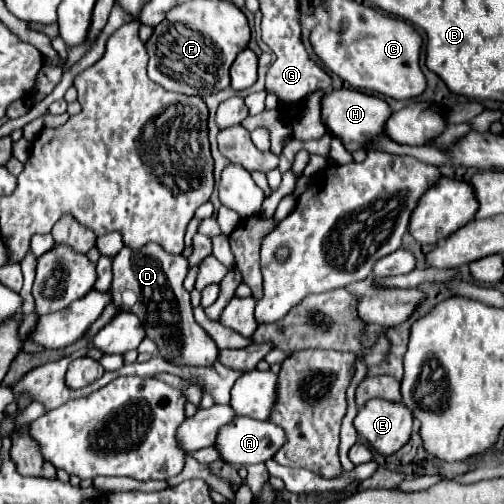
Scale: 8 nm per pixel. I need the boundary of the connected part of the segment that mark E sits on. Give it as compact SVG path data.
M369 400L369 404L357 412L353 426L379 454L391 456L409 442L413 416L409 416L403 404Z

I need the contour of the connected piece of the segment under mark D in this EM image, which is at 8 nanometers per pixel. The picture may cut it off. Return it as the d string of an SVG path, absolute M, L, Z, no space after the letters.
M149 244L141 252L133 252L129 248L121 250L113 258L111 268L113 268L111 294L115 304L121 306L121 294L125 290L131 290L137 296L135 304L129 310L141 318L141 322L145 324L147 338L157 342L161 356L177 364L191 364L191 366L211 366L215 362L219 354L217 344L195 322L189 294L183 288L183 280L187 276L187 260L183 256L179 254L173 256L169 252L165 254L165 250L157 248L155 244Z

